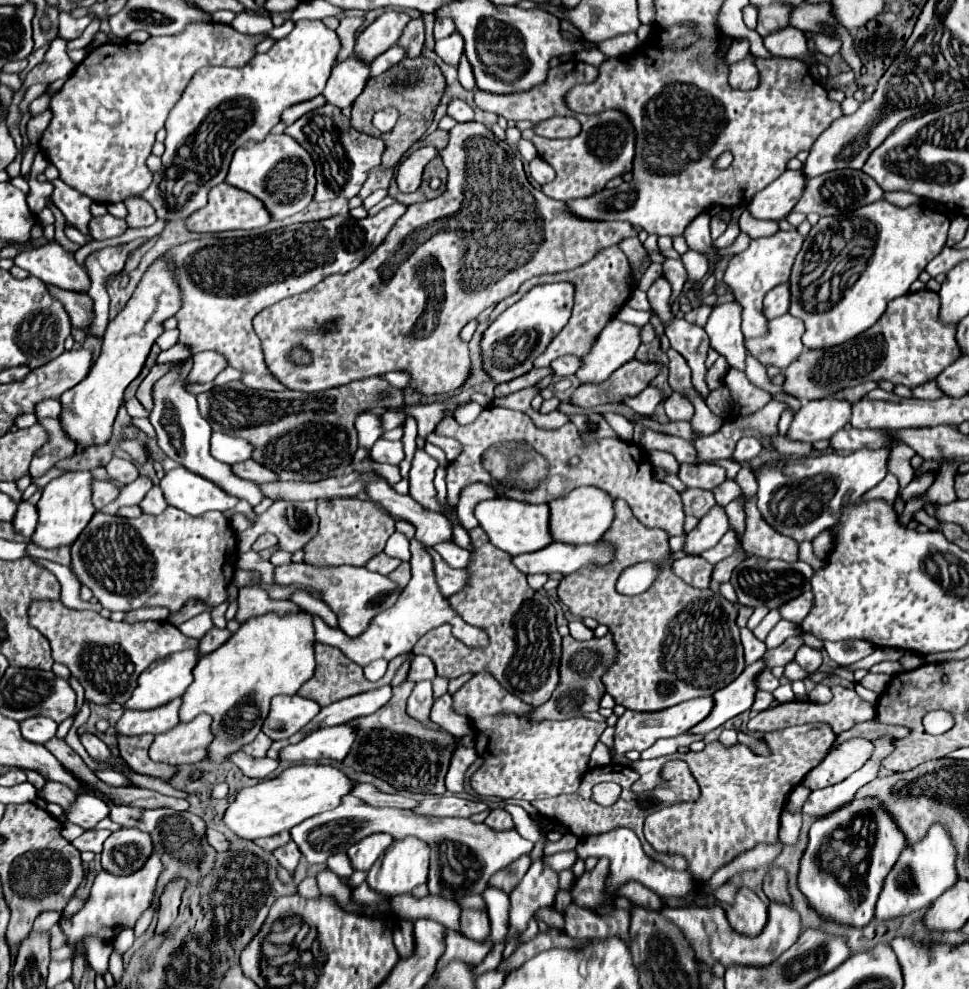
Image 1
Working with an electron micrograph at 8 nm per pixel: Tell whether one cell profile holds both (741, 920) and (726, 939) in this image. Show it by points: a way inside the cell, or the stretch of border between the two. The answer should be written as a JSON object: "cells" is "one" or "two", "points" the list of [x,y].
{"cells":"two","points":[[724,911],[724,918],[727,918],[728,926],[731,926],[731,929],[733,931],[736,931],[739,935],[753,937]]}

